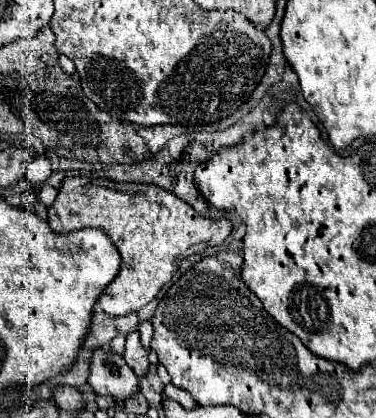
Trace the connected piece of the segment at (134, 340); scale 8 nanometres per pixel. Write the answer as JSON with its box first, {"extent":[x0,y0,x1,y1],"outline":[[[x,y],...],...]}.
{"extent":[124,331,148,375],"outline":[[[134,331],[134,335],[126,335],[124,361],[134,369],[136,375],[144,375],[148,371],[148,351],[142,347],[138,331]]]}

